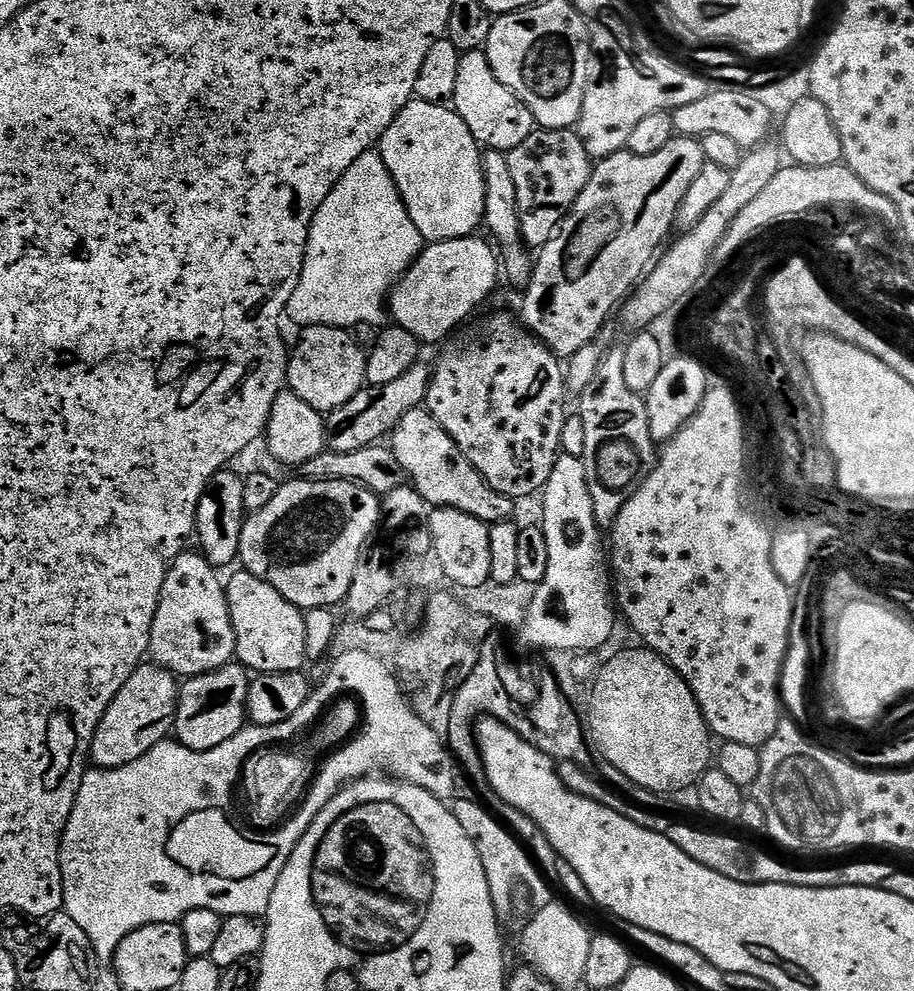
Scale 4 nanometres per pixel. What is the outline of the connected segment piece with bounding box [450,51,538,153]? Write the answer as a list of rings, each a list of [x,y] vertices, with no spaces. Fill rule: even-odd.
[[[483,51],[465,52],[461,55],[458,62],[458,82],[454,85],[450,104],[484,150],[493,148],[510,153],[514,146],[522,146],[522,142],[526,142],[526,138],[530,138],[530,134],[538,128],[530,110],[516,97],[514,90],[506,90],[506,86],[498,82]]]

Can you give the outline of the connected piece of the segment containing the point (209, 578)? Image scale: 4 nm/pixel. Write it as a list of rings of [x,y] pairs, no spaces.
[[[185,550],[180,553],[177,560],[169,563],[168,573],[160,591],[158,610],[154,614],[154,622],[150,630],[148,650],[155,663],[161,668],[167,668],[177,677],[187,678],[213,672],[235,657],[234,626],[230,622],[226,584],[222,576],[220,580],[220,576],[221,573],[213,568],[212,563],[196,550],[193,552]]]

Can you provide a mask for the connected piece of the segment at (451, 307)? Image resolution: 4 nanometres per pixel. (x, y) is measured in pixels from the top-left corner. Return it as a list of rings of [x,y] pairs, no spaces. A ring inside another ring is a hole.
[[[473,234],[463,236],[460,240],[437,240],[429,243],[419,258],[396,281],[390,293],[391,319],[393,316],[396,319],[393,321],[399,327],[410,330],[410,334],[414,334],[425,345],[446,339],[448,332],[454,331],[496,288],[496,275],[499,277],[502,272],[497,253],[487,239],[479,240],[478,237],[479,235]]]

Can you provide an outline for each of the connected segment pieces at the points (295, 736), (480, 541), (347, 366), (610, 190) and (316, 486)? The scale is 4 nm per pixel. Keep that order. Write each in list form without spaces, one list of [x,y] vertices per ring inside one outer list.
[[[372,650],[368,652],[348,651],[337,655],[334,660],[336,661],[330,665],[327,672],[331,676],[342,678],[344,682],[348,682],[348,688],[360,692],[366,698],[370,720],[368,722],[356,722],[356,726],[352,730],[348,730],[346,734],[334,736],[340,740],[330,744],[328,748],[314,746],[316,744],[314,738],[324,738],[326,728],[316,728],[318,716],[314,714],[314,710],[306,702],[294,713],[294,718],[286,718],[286,722],[278,722],[278,726],[246,726],[241,732],[234,734],[234,738],[222,742],[222,746],[214,746],[214,750],[206,750],[205,752],[190,750],[185,744],[169,738],[151,748],[146,754],[142,754],[142,758],[138,758],[121,768],[92,766],[85,771],[84,777],[80,779],[80,789],[76,795],[74,810],[66,822],[66,830],[62,834],[62,842],[60,843],[60,865],[62,866],[62,886],[64,887],[63,911],[67,912],[70,918],[74,918],[74,922],[78,922],[78,926],[82,926],[86,938],[90,938],[92,952],[101,965],[111,965],[114,954],[118,950],[122,938],[126,938],[126,934],[130,934],[147,924],[175,924],[190,910],[198,910],[199,908],[214,910],[218,915],[225,918],[230,916],[267,917],[270,894],[274,894],[274,886],[278,882],[294,846],[298,846],[298,842],[314,822],[316,815],[339,794],[341,788],[351,784],[354,780],[367,778],[377,770],[384,770],[380,768],[389,768],[392,771],[389,773],[395,779],[418,786],[422,790],[434,794],[434,798],[439,800],[448,802],[457,795],[457,761],[452,761],[451,754],[444,749],[445,741],[442,737],[434,734],[434,730],[430,730],[430,726],[426,726],[426,722],[415,717],[410,700],[402,691],[393,669],[378,659]]]
[[[432,508],[428,513],[426,525],[430,537],[430,548],[434,560],[440,563],[444,576],[457,589],[470,588],[477,590],[490,581],[490,534],[489,525],[478,518],[470,518],[470,514],[462,514],[462,510],[453,508]]]
[[[306,328],[299,334],[300,341],[296,348],[294,344],[288,357],[287,387],[321,414],[350,402],[366,384],[364,375],[368,358],[365,349],[356,345],[351,331],[342,328]]]
[[[677,135],[669,144],[662,146],[662,150],[654,150],[654,154],[639,156],[627,150],[615,152],[613,156],[607,156],[606,159],[599,161],[593,167],[592,177],[586,182],[586,186],[582,190],[578,202],[574,202],[574,206],[568,211],[568,216],[561,222],[560,227],[557,228],[556,235],[552,236],[550,242],[546,242],[544,247],[539,249],[538,255],[535,257],[532,265],[532,277],[530,278],[528,287],[523,289],[522,292],[522,296],[524,296],[524,309],[518,312],[519,319],[522,321],[524,327],[533,336],[541,340],[555,356],[560,357],[561,361],[568,361],[574,354],[578,354],[578,350],[582,350],[582,346],[593,343],[597,339],[596,335],[603,330],[604,323],[608,320],[608,315],[615,308],[617,311],[621,307],[622,302],[627,300],[633,289],[639,285],[642,277],[649,271],[654,257],[661,251],[665,241],[669,239],[668,231],[673,231],[682,198],[686,198],[686,190],[690,190],[690,185],[694,183],[694,178],[698,178],[698,174],[702,170],[704,163],[706,161],[702,154],[702,146],[700,145],[699,139]]]
[[[295,478],[287,484],[281,483],[278,494],[274,494],[273,500],[262,506],[262,510],[251,513],[245,519],[242,526],[242,542],[240,543],[239,563],[242,565],[243,571],[254,574],[258,578],[265,580],[270,586],[274,586],[274,590],[278,590],[278,594],[285,596],[292,605],[301,610],[310,608],[332,608],[333,606],[343,605],[346,594],[350,590],[350,582],[354,578],[354,566],[358,566],[358,558],[363,552],[365,544],[373,539],[372,531],[376,528],[376,523],[381,523],[380,501],[381,497],[377,496],[369,488],[363,488],[360,484],[355,484],[349,480],[305,480],[303,478]]]

